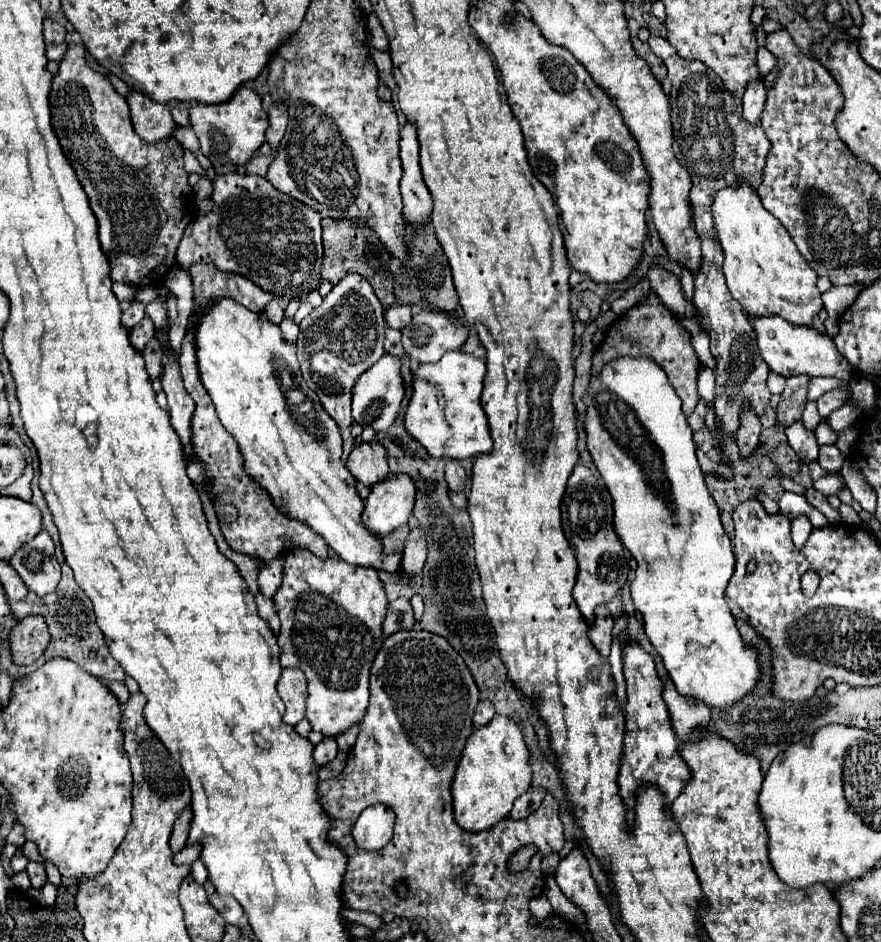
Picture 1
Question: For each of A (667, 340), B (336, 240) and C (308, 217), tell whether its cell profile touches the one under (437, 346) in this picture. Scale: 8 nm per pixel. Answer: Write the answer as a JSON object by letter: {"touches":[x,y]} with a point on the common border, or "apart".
{"A":"apart","B":{"touches":[436,310]},"C":"apart"}

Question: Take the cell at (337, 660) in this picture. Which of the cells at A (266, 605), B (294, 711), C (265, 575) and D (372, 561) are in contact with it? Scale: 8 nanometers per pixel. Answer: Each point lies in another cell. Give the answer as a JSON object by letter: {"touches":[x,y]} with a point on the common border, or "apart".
{"A":{"touches":[277,616]},"B":{"touches":[306,684]},"C":{"touches":[281,577]},"D":{"touches":[358,564]}}

